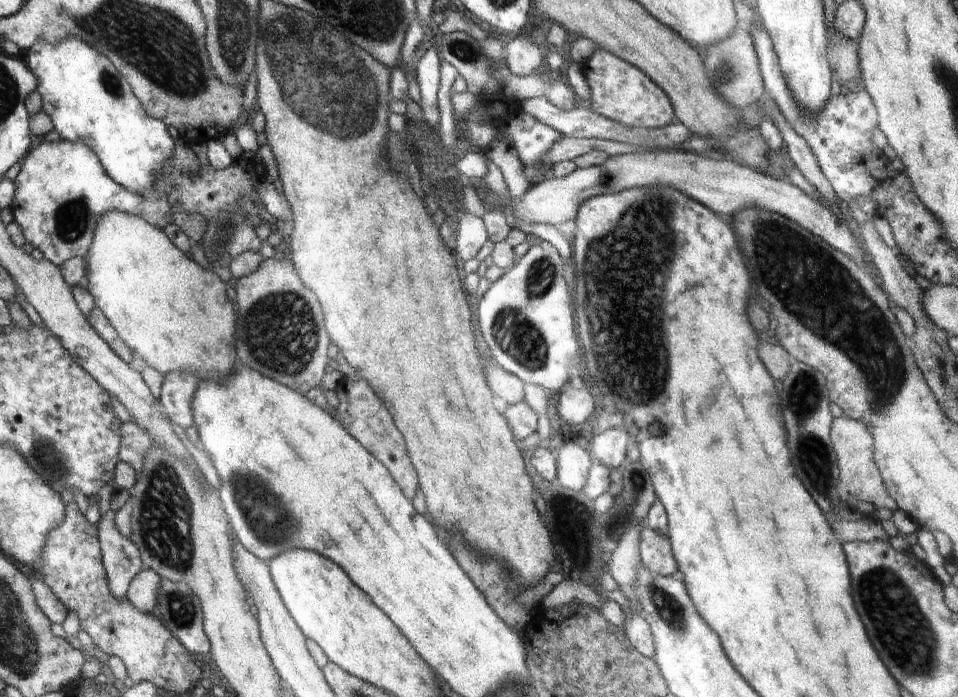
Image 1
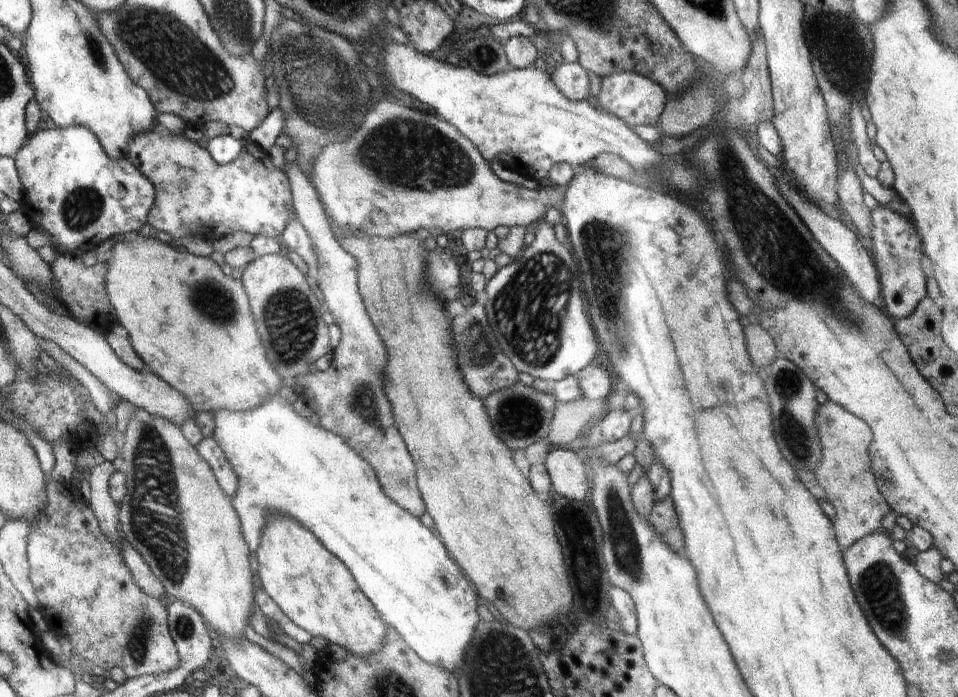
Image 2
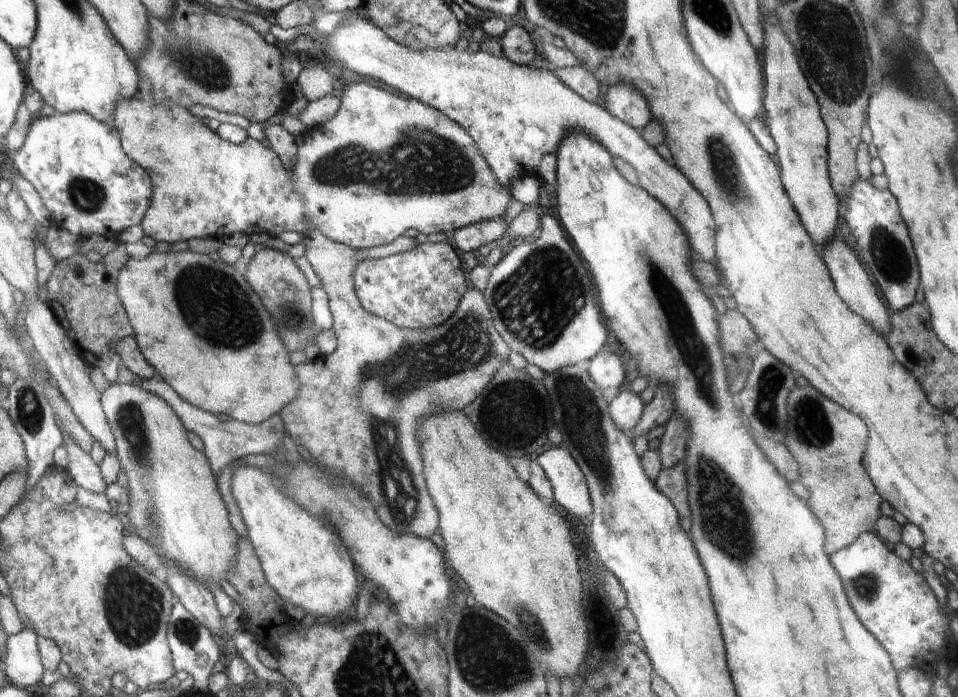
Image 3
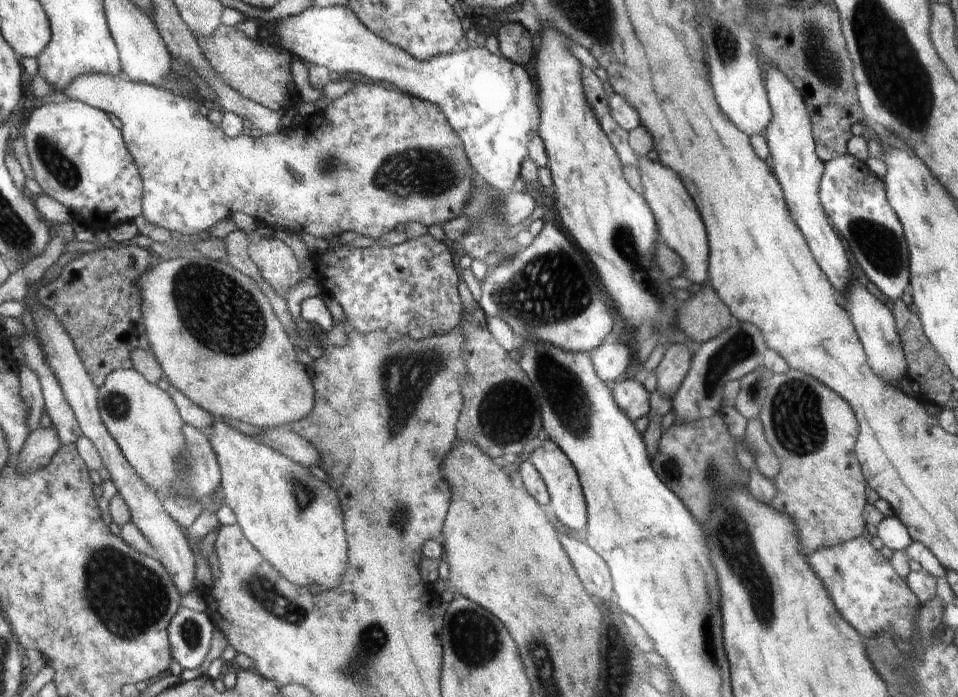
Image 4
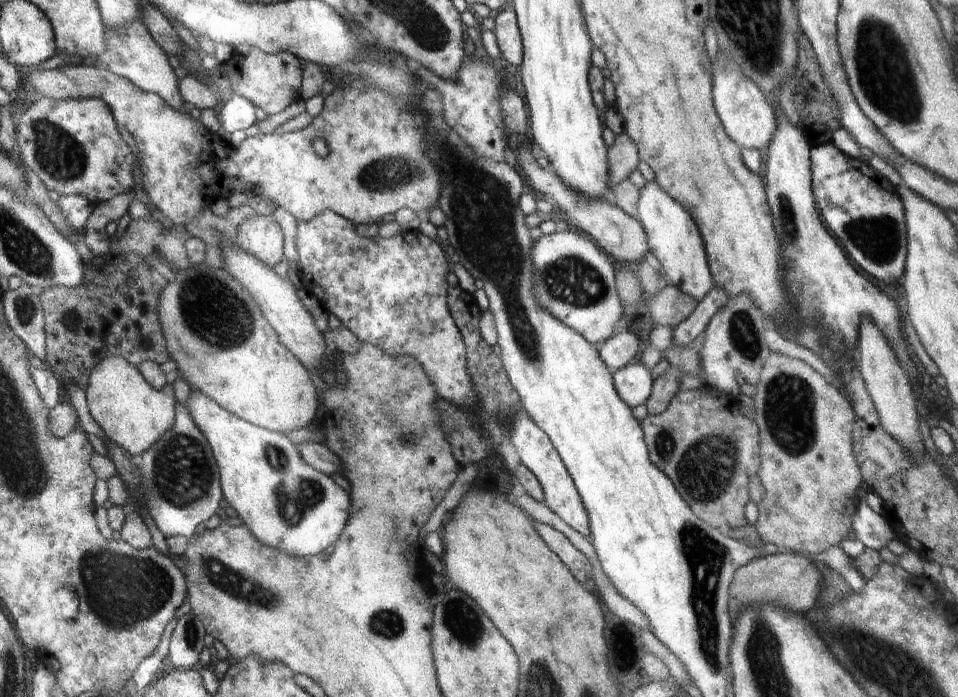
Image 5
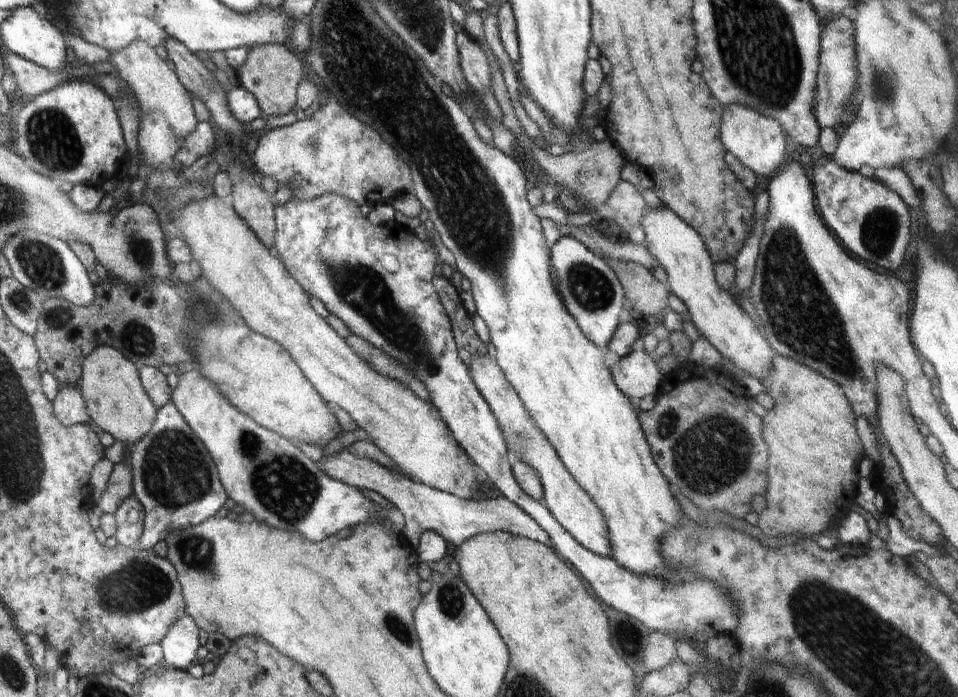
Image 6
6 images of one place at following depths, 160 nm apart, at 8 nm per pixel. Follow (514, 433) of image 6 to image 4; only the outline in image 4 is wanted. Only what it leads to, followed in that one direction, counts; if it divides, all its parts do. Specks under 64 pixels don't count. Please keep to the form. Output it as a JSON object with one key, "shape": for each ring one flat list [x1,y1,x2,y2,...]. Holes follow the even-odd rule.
{"shape":[[541,436,532,448,532,464,540,472,541,479,546,482,546,488,550,492,550,506,558,520,566,524,572,530,584,530,587,526,587,504,580,484,580,479,573,464,562,449,550,438]]}

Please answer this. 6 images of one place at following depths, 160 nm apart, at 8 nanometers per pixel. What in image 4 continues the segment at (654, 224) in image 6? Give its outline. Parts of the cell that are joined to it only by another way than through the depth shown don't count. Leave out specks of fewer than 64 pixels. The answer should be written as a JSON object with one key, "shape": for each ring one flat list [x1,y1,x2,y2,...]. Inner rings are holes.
{"shape":[[646,156,637,158,637,170,641,176,641,185,643,188,643,197,646,199,649,209,652,209,653,215,657,220,657,230,660,233,660,241,668,246,672,246,680,258,686,262,686,276,694,280,696,284,704,282,708,278,708,236,706,236,706,226,700,218,700,212,690,198,690,194,684,188,684,182,670,170,664,168,658,162,648,160]]}

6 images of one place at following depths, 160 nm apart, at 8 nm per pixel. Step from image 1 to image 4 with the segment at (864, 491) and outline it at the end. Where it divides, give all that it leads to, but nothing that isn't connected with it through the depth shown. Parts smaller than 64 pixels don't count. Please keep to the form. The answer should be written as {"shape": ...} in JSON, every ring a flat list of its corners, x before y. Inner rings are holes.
{"shape":[[789,369,785,374,772,375,765,390,760,412,759,419,766,432,768,444,780,460,780,474,776,476,778,494,770,504,776,510,786,512,794,518,802,536,802,552,812,554,818,548,828,548,850,539,867,536,863,515,867,503,864,496,867,484,854,452,858,420,852,408,818,380,810,378,802,371]]}

